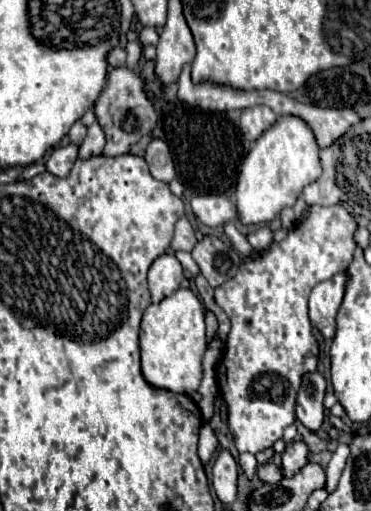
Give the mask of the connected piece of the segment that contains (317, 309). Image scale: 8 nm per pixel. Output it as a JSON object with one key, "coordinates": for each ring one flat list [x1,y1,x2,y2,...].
{"coordinates":[[339,272,333,278,319,282,309,296,309,318,311,324,323,334,323,338,335,336,335,316,343,300,343,282,347,272]]}

